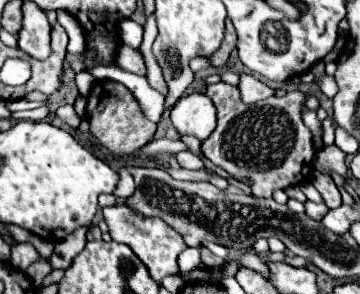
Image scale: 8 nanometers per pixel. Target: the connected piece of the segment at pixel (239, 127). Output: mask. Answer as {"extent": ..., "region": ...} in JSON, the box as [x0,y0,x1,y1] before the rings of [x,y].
{"extent":[202,81,316,199],"region":[[[220,81],[208,85],[206,95],[210,95],[218,109],[218,127],[202,143],[202,153],[232,177],[246,179],[254,197],[270,199],[276,189],[300,185],[310,177],[316,149],[310,129],[302,123],[302,107],[306,103],[304,93],[286,93],[282,97],[246,105],[240,99],[238,87]]]}

